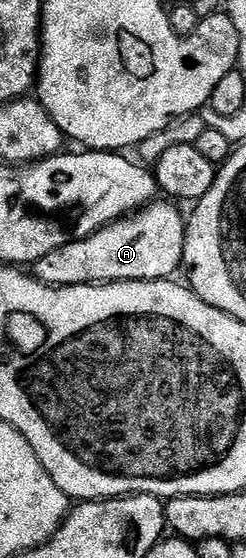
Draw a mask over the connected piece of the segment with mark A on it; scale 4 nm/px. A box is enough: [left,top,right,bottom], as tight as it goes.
[33,201,187,287]

